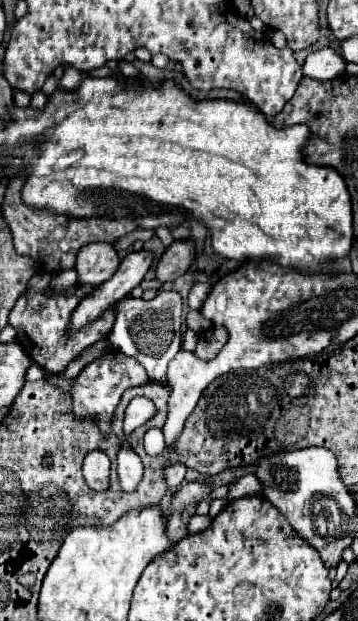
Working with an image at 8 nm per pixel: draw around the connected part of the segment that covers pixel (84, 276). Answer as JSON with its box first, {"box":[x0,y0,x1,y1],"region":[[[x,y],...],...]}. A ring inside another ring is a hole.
{"box":[75,243,119,285],"region":[[[89,243],[77,255],[75,269],[79,283],[101,285],[113,277],[119,263],[119,255],[111,243]]]}

